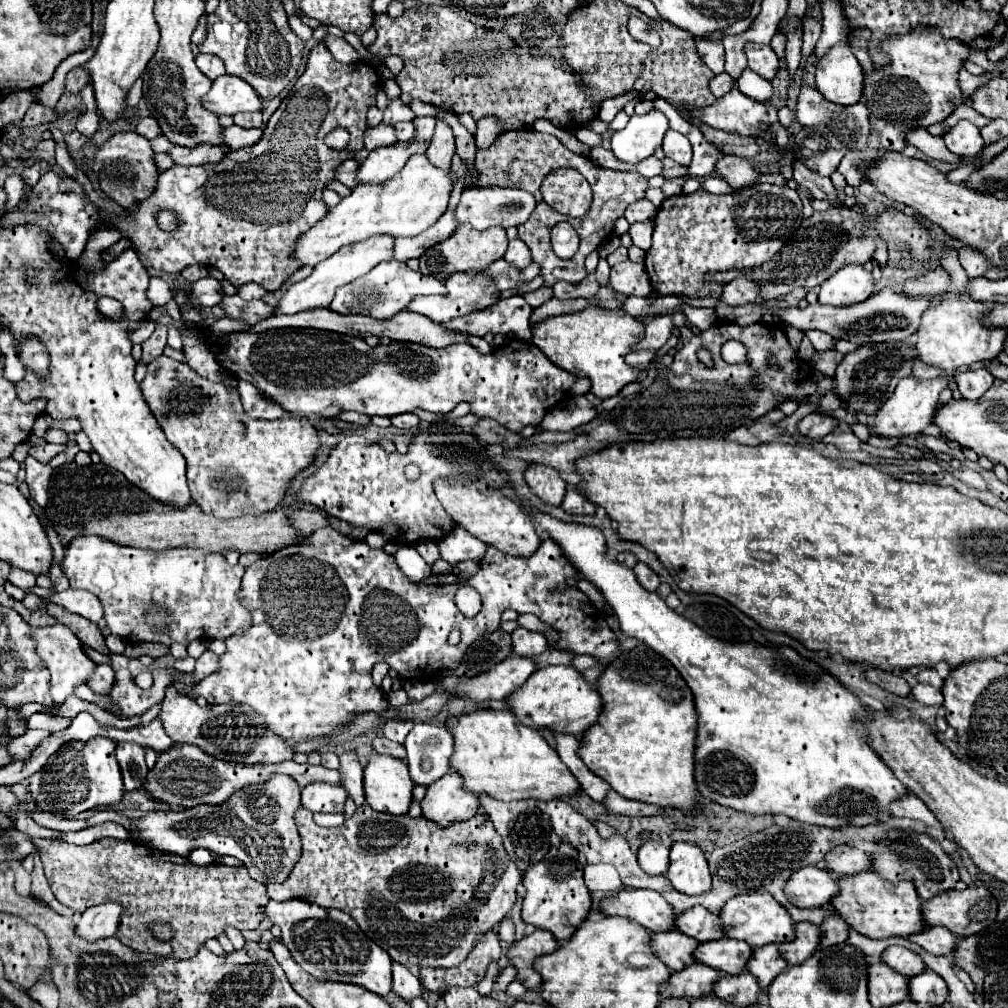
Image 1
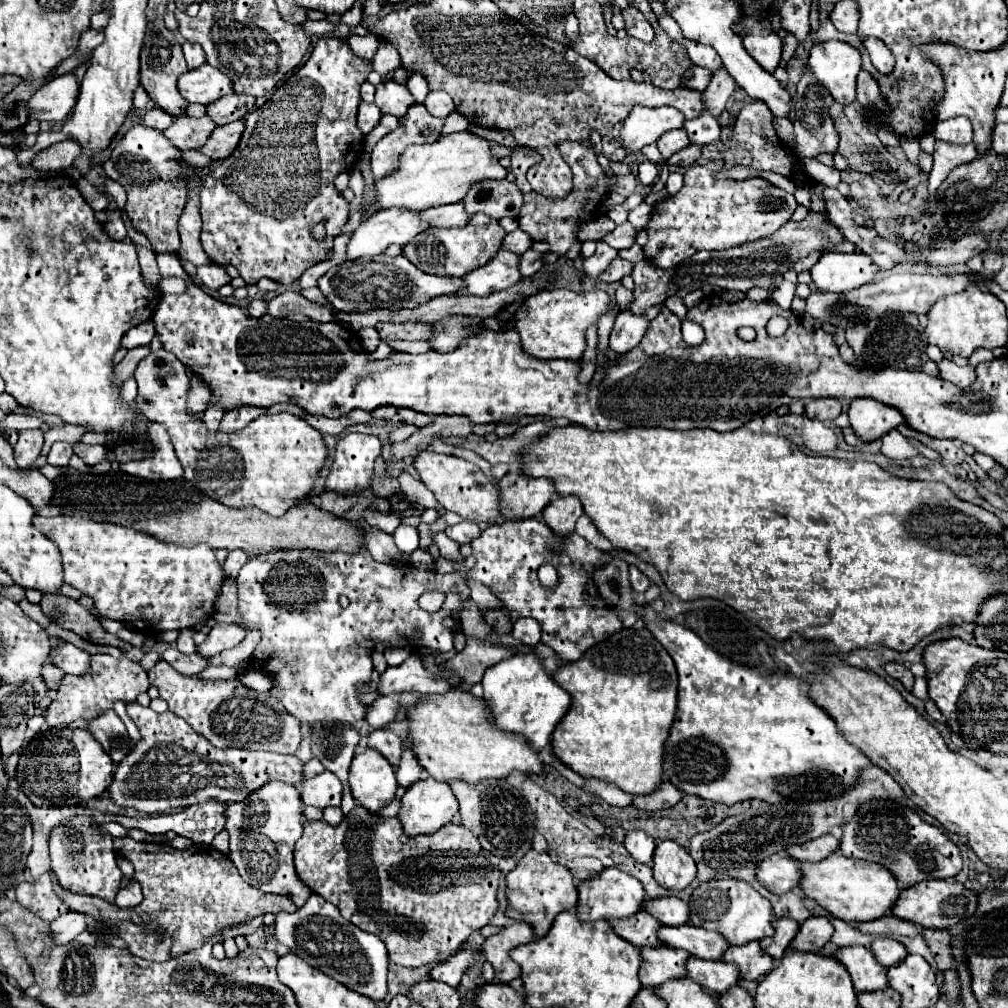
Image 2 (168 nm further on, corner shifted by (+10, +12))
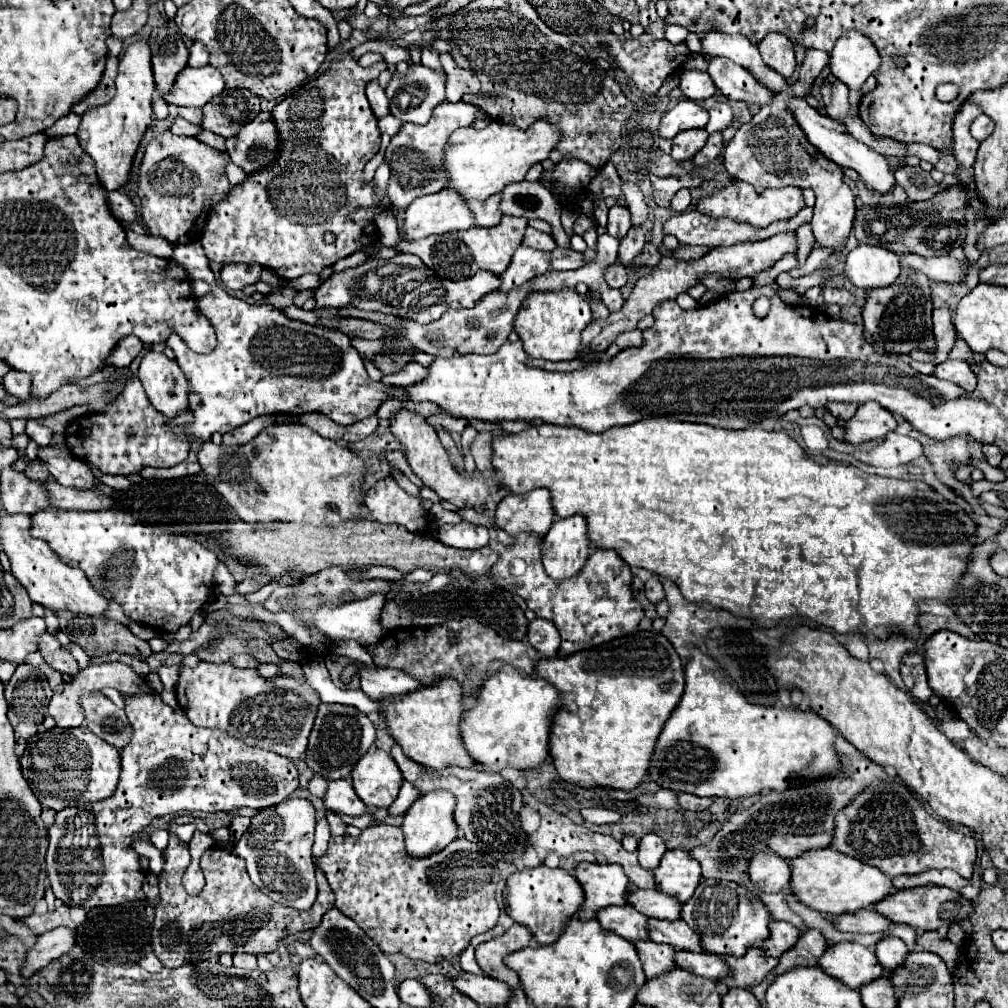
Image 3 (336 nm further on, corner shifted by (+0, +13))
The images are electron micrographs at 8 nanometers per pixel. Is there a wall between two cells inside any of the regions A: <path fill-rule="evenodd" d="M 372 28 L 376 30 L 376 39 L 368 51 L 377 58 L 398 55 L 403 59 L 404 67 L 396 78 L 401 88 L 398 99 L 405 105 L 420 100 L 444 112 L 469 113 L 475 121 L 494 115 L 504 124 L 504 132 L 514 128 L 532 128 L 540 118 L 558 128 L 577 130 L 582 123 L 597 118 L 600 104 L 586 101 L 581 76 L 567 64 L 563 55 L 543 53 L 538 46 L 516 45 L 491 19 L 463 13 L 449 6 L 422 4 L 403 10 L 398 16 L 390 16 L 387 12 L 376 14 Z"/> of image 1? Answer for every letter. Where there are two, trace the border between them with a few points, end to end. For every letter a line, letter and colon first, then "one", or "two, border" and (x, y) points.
A: one

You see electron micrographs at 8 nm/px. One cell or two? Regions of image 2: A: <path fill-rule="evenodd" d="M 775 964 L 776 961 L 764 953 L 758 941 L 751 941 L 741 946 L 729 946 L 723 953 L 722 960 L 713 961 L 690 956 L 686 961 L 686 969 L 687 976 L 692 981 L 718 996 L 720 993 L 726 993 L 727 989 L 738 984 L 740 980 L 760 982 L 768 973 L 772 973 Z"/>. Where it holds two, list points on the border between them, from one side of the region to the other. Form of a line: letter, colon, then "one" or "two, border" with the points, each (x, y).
A: two, border (721, 960), (732, 963), (738, 969), (740, 979)

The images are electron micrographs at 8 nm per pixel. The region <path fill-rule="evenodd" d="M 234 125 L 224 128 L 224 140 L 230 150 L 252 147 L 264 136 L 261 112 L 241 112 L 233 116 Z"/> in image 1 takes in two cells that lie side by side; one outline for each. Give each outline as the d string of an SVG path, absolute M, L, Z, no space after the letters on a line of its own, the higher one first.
M241 112L233 116L234 125L243 128L262 128L264 126L261 112Z
M238 125L224 128L224 140L230 150L252 147L264 136L264 128L243 128Z

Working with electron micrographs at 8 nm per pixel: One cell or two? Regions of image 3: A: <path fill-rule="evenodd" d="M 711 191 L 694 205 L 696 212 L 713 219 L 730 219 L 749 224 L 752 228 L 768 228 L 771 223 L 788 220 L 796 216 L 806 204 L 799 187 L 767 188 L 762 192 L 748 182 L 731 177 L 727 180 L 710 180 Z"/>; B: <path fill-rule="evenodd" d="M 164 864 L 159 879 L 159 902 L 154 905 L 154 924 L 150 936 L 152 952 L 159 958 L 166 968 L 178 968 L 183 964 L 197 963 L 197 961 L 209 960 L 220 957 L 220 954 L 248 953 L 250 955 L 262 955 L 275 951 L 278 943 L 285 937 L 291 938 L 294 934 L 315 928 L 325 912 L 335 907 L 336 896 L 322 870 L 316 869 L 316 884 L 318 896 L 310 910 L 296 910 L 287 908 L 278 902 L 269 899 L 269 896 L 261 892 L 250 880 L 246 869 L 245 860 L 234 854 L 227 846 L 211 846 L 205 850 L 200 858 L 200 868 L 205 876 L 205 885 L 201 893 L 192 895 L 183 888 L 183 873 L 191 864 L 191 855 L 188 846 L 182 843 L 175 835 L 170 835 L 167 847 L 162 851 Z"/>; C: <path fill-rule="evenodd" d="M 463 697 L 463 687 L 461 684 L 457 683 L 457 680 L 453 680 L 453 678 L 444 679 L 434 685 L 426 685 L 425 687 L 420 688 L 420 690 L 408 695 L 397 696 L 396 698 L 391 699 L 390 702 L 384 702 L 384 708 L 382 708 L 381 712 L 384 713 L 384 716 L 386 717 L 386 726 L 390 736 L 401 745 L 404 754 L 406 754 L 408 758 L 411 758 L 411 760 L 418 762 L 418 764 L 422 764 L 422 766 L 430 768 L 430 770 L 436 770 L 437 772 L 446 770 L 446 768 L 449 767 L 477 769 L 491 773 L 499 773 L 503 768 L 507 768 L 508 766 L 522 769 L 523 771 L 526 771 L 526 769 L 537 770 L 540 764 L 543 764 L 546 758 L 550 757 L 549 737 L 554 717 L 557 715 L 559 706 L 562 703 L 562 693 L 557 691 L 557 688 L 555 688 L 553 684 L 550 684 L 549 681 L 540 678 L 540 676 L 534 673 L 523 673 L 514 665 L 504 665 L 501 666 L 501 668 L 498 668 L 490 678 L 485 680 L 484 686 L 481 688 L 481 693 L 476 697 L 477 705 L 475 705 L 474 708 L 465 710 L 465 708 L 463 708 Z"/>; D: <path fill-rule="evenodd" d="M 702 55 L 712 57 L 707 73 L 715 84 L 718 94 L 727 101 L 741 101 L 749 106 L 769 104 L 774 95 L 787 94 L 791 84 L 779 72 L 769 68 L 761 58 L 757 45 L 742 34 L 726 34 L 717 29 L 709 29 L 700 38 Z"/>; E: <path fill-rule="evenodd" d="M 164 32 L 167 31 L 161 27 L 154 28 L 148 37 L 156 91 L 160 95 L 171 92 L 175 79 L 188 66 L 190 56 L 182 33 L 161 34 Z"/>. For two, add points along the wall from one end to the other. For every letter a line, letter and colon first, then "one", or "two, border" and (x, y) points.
A: one
B: one
C: two, border (466, 710), (462, 714), (459, 724), (462, 744), (470, 757), (477, 761), (483, 769)
D: two, border (712, 57), (728, 57), (744, 67), (774, 94)
E: one

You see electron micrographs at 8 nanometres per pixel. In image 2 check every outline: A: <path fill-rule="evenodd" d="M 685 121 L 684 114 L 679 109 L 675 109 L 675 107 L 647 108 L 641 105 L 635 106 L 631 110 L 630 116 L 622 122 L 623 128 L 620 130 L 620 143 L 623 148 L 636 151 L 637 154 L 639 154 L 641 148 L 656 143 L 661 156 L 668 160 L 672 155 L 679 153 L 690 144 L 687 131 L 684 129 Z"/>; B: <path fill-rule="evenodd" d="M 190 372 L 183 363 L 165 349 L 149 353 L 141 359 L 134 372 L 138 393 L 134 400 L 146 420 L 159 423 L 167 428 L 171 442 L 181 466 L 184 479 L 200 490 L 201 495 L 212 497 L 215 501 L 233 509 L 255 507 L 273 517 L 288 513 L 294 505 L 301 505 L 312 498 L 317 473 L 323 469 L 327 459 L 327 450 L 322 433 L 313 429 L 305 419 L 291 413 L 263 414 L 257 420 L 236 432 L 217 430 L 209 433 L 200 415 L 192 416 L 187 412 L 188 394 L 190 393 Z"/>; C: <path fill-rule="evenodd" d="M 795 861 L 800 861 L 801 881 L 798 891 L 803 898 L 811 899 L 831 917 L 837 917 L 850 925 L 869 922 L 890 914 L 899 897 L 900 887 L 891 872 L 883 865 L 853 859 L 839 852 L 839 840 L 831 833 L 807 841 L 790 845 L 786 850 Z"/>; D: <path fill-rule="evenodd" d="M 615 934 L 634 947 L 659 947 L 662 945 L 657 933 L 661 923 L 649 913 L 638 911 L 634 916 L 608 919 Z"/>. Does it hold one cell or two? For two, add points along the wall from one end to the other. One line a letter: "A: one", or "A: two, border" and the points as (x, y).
A: two, border (683, 128), (674, 128), (665, 132), (656, 142)
B: one
C: two, border (838, 852), (830, 852), (818, 861), (800, 862)
D: one

